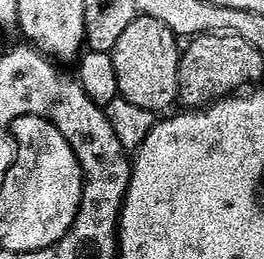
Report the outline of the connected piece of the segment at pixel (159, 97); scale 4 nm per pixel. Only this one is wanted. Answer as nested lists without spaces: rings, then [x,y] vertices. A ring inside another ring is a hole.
[[[137,17],[129,28],[125,28],[117,48],[111,54],[117,68],[119,92],[122,98],[138,108],[160,112],[176,105],[179,96],[180,39],[161,20]],[[180,45],[180,46],[179,46]]]

